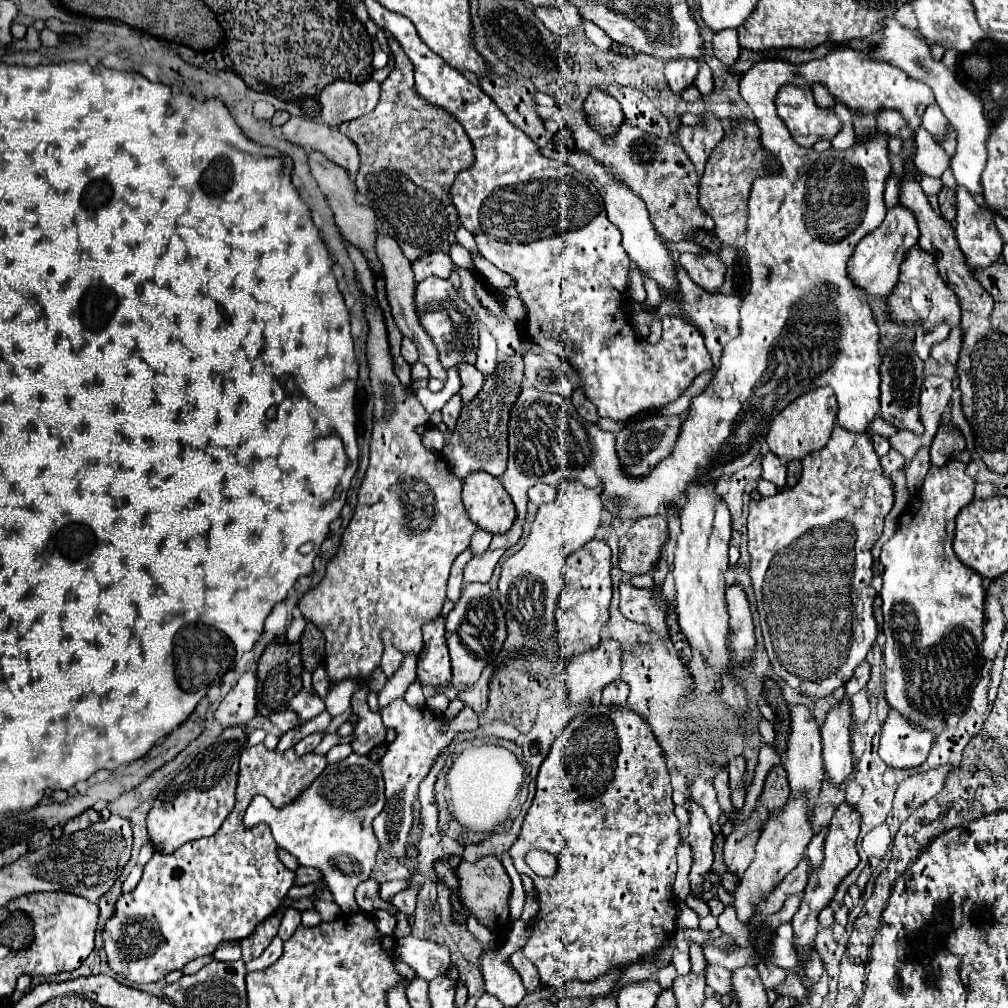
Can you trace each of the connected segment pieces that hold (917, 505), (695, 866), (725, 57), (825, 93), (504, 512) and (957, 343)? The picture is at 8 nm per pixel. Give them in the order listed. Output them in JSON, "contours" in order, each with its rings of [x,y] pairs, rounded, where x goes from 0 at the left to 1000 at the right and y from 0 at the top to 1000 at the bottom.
{"contours":[[[[941,458],[936,464],[924,462],[914,486],[904,494],[902,502],[892,514],[890,528],[878,538],[874,546],[876,560],[876,629],[880,631],[880,639],[876,645],[876,671],[878,671],[878,690],[880,696],[906,712],[906,716],[914,716],[914,720],[922,720],[922,724],[930,724],[941,708],[957,706],[961,698],[961,690],[969,681],[975,665],[975,603],[977,603],[977,585],[973,581],[975,573],[951,558],[945,548],[945,532],[947,532],[947,512],[955,502],[965,496],[967,476],[957,470],[957,458]]],[[[682,794],[682,804],[684,804],[684,837],[688,843],[688,857],[686,857],[686,865],[684,865],[684,875],[688,881],[688,887],[691,891],[695,891],[697,887],[697,877],[701,873],[701,867],[705,865],[707,859],[707,825],[705,825],[705,817],[703,812],[699,812],[699,808],[695,808],[695,804],[691,804],[691,800],[688,800],[688,796]]],[[[715,30],[707,34],[707,52],[709,56],[719,63],[725,65],[733,56],[733,42],[731,42],[731,30]]],[[[807,85],[807,93],[809,93],[809,99],[811,99],[811,103],[813,105],[820,105],[820,107],[824,107],[826,103],[828,103],[828,99],[824,97],[824,93],[822,93],[822,89],[818,87],[818,85]]],[[[481,468],[459,476],[459,500],[465,514],[487,530],[501,530],[513,514],[511,500],[497,476]]],[[[949,323],[941,329],[941,333],[936,339],[932,339],[924,345],[924,355],[928,355],[930,359],[947,361],[951,355],[951,347],[953,347],[953,325]]]]}

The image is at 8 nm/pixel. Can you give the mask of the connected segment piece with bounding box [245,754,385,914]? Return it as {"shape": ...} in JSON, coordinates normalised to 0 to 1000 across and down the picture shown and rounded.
{"shape":[[[346,748],[338,756],[326,758],[326,762],[303,782],[303,788],[285,800],[273,802],[262,790],[253,790],[243,806],[243,820],[265,815],[275,839],[289,845],[299,859],[314,861],[320,875],[332,887],[336,901],[342,907],[354,907],[356,899],[350,885],[356,875],[366,871],[372,859],[376,839],[368,815],[380,800],[382,790],[376,758],[364,750]]]}

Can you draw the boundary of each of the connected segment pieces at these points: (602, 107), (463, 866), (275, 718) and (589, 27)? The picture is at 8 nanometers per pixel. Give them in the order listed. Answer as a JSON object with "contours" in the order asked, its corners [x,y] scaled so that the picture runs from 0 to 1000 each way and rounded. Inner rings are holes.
{"contours":[[[[588,87],[580,99],[580,113],[582,113],[584,125],[588,125],[588,129],[600,137],[610,135],[614,125],[620,121],[614,101],[604,97],[600,91],[592,87]]],[[[481,849],[473,855],[463,855],[459,853],[453,863],[455,871],[455,887],[457,887],[457,897],[483,921],[487,921],[493,929],[501,929],[507,923],[507,913],[505,913],[505,887],[507,887],[507,873],[493,849]]],[[[281,704],[281,706],[275,706],[269,710],[269,716],[279,724],[279,726],[285,726],[289,724],[293,718],[295,718],[295,710],[287,704]]],[[[578,18],[578,28],[580,28],[582,38],[584,38],[590,46],[594,46],[596,50],[602,50],[602,48],[606,46],[606,38],[604,38],[602,34],[598,34],[598,32],[588,24],[588,22],[584,22],[584,20]]]]}

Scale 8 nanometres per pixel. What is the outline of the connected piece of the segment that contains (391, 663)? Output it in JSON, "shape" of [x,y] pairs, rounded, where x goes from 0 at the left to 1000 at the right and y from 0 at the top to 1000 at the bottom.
{"shape":[[[390,641],[382,643],[380,655],[378,655],[378,665],[384,669],[384,673],[388,673],[394,667],[394,663],[398,661],[398,655],[400,655],[400,649],[396,645],[392,645]]]}

